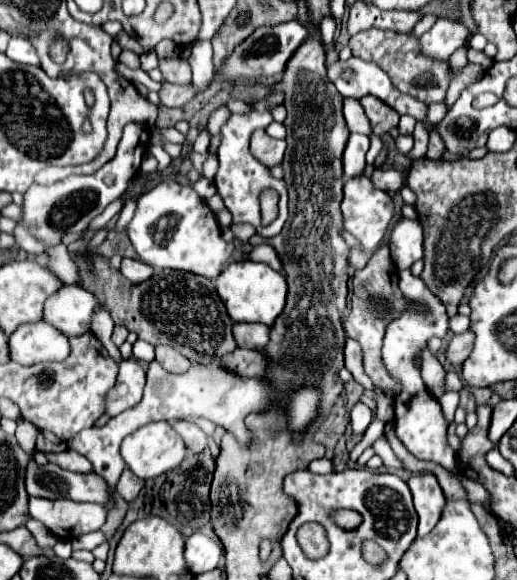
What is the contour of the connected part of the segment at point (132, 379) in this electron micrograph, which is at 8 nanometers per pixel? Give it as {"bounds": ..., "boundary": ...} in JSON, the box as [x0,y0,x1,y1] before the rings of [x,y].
{"bounds":[107,358,145,416],"boundary":[[[135,358],[123,360],[119,366],[119,376],[115,388],[107,394],[107,414],[117,416],[123,410],[137,406],[143,398],[145,370]]]}

